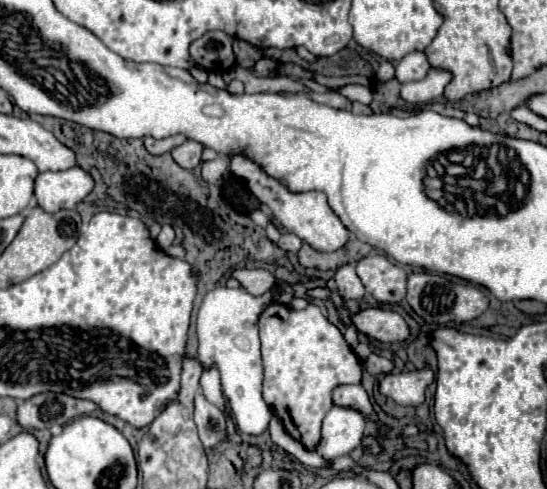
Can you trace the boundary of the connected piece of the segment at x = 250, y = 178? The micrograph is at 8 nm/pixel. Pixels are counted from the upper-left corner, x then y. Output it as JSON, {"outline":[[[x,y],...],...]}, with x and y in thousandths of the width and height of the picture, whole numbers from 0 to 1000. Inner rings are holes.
{"outline":[[[446,315],[420,319],[420,352],[435,364],[442,364],[453,376],[453,389],[486,421],[494,421],[501,446],[527,470],[537,474],[552,495],[563,495],[578,511],[603,515],[618,511],[618,503],[629,503],[640,474],[622,454],[622,446],[611,438],[611,429],[600,421],[600,405],[592,393],[570,389],[570,393],[534,393],[519,372],[490,360],[475,335],[468,335],[461,323]]]}

